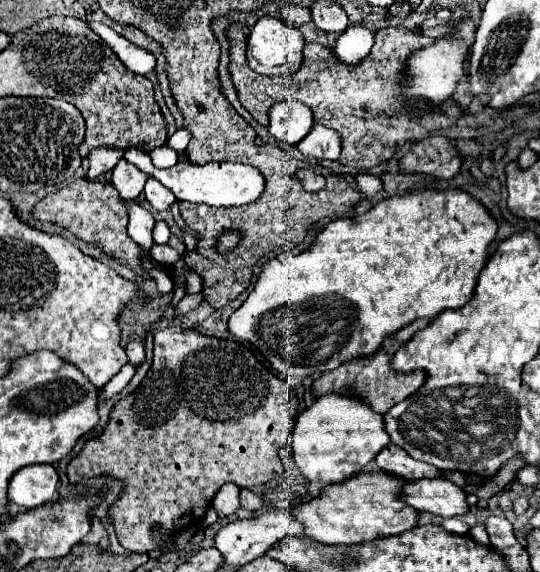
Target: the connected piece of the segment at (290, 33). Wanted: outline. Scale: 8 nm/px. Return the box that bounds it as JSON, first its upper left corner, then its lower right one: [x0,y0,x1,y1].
[247,16,305,76]

